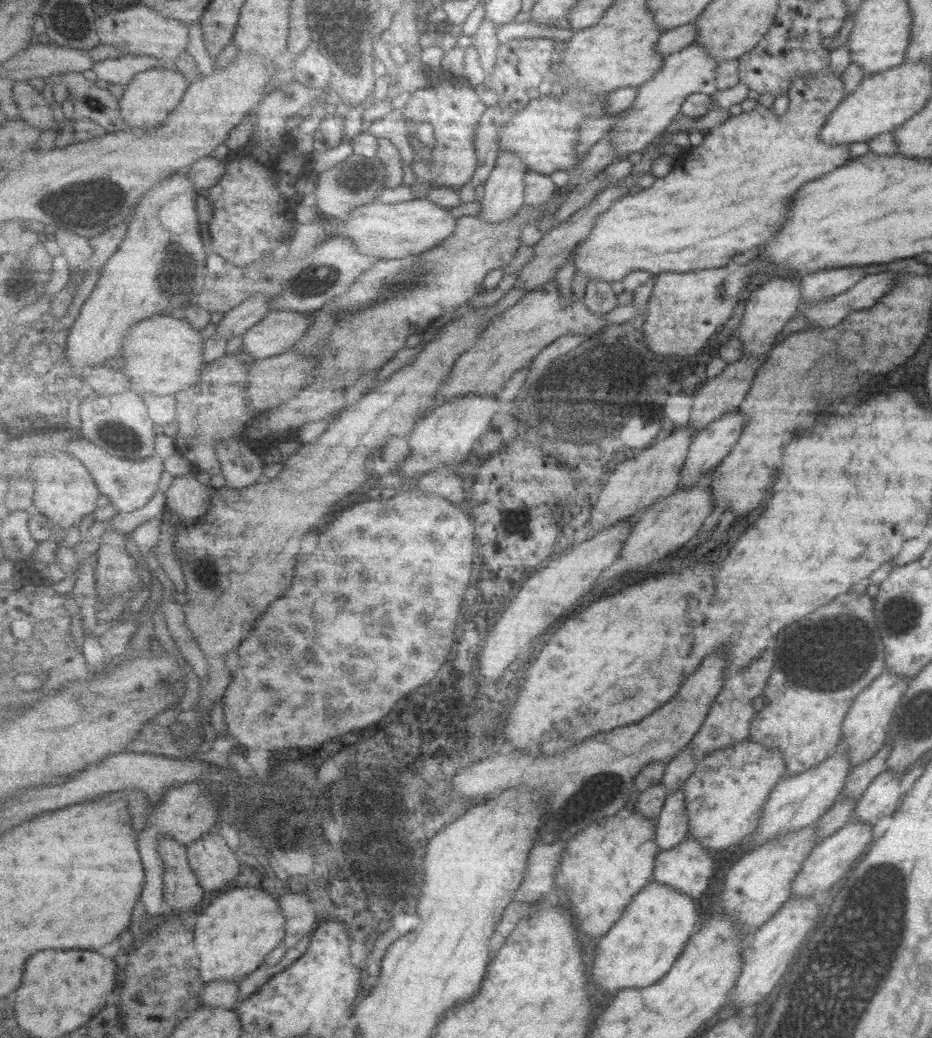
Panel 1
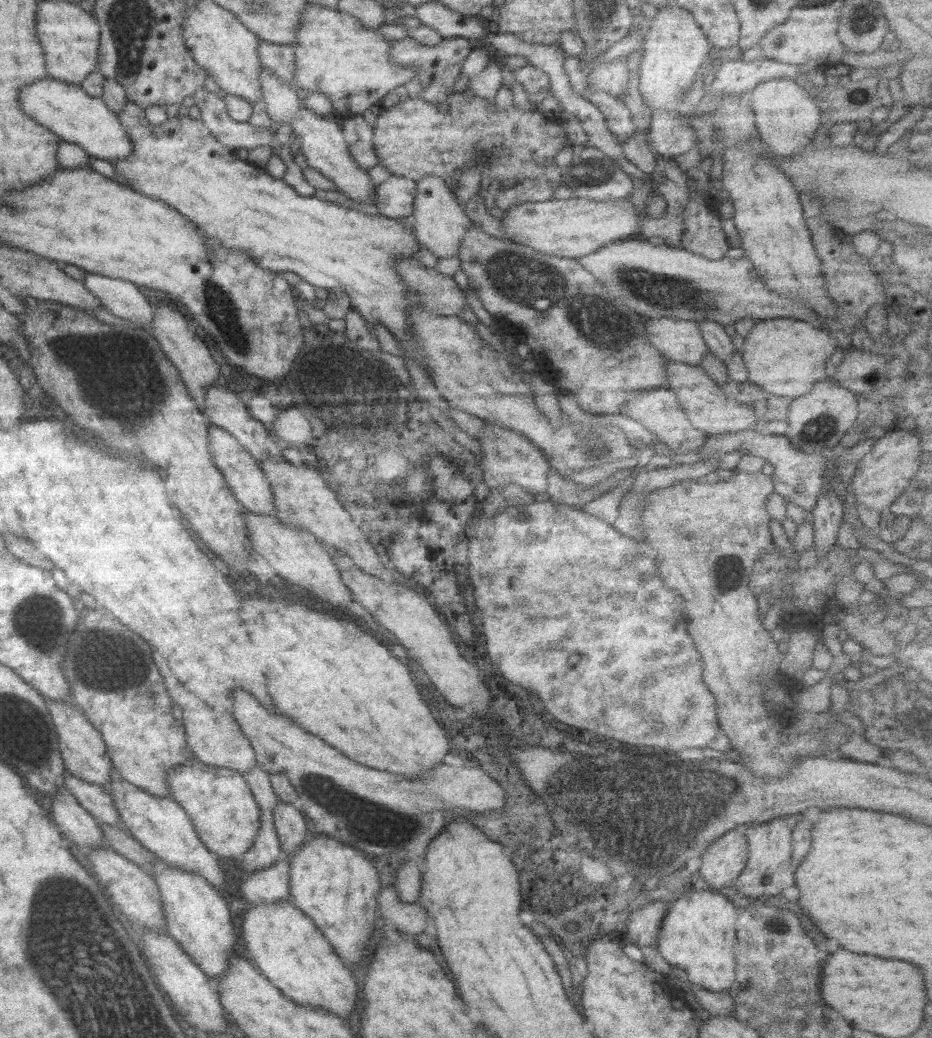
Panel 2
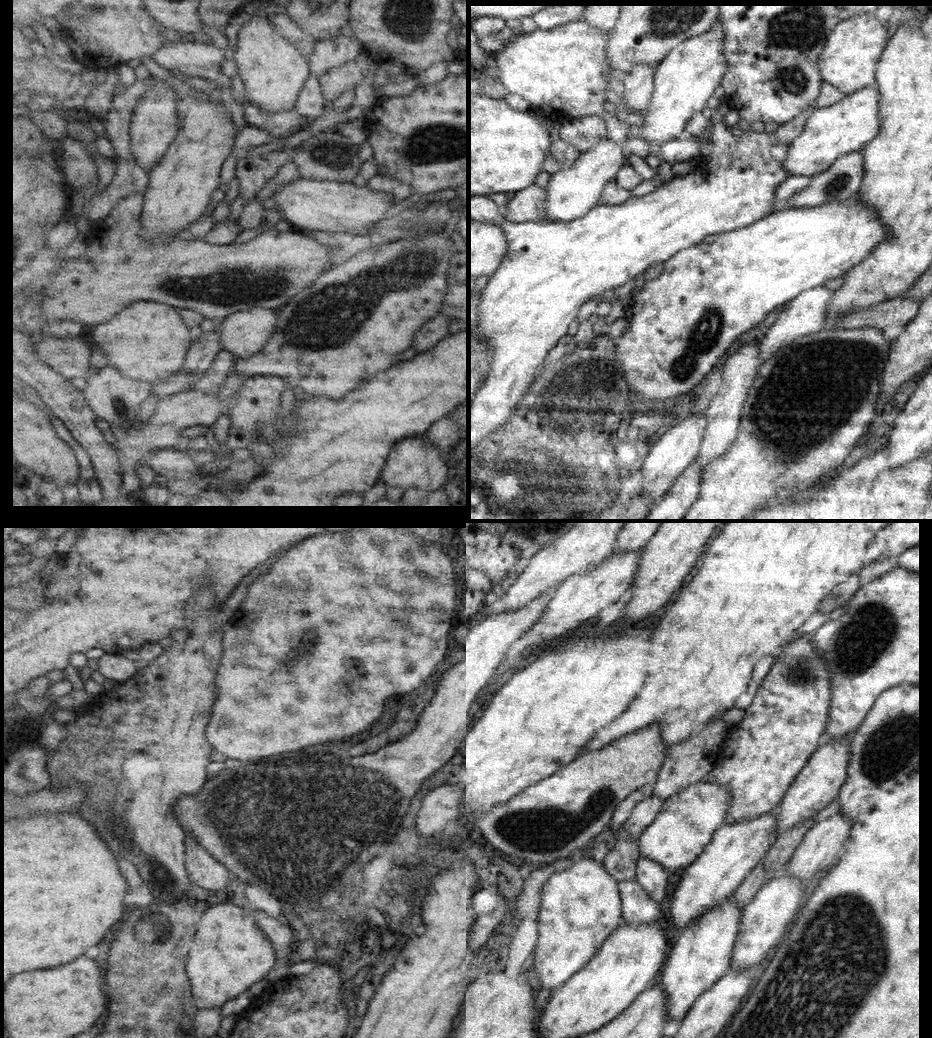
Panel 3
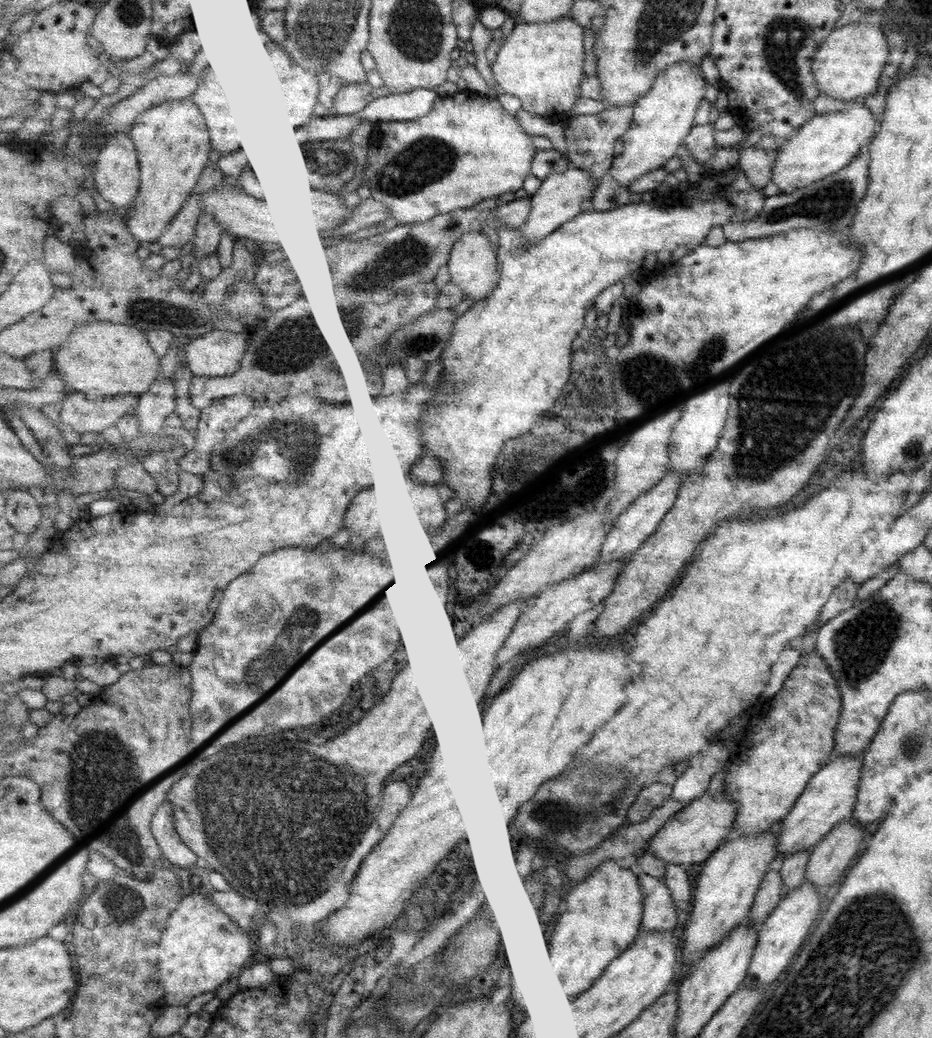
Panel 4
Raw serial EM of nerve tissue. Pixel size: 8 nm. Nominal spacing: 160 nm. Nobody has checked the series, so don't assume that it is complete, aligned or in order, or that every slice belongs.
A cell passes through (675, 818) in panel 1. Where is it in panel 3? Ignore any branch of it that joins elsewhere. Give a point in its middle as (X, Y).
(653, 876)

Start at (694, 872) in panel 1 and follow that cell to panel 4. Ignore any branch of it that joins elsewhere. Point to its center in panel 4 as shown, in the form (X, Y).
(661, 913)

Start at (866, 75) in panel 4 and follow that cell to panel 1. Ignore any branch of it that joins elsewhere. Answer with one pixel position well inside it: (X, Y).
(879, 40)

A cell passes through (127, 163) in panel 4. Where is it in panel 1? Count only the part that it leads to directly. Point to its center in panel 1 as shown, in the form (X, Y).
(147, 102)

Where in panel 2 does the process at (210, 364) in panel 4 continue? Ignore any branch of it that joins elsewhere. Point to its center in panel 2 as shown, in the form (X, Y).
(678, 341)

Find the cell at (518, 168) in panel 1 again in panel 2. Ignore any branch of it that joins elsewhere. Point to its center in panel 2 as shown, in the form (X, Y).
(436, 222)

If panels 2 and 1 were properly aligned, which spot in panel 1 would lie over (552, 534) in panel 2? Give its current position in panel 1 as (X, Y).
(379, 534)

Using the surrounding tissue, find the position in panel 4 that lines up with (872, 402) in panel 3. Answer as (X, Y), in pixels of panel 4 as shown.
(866, 384)

